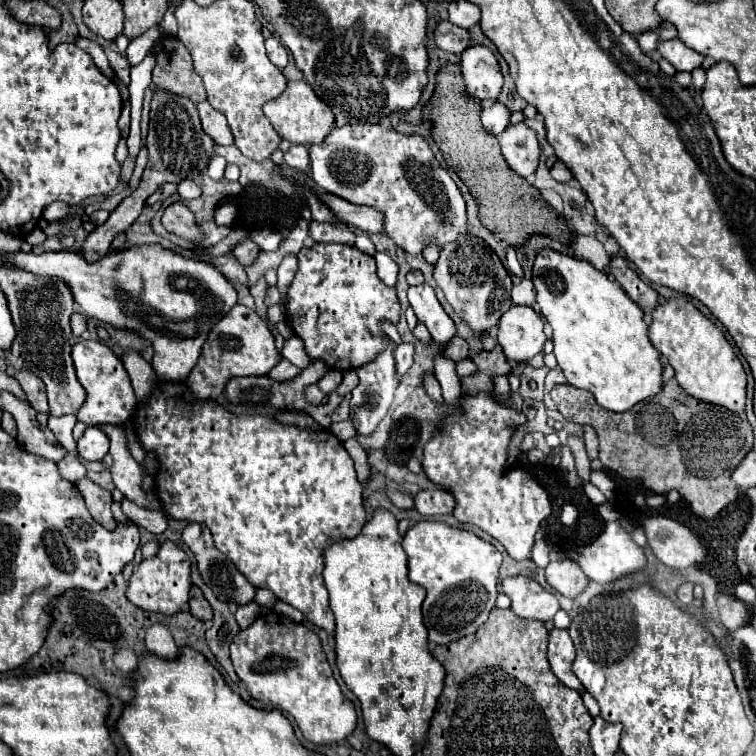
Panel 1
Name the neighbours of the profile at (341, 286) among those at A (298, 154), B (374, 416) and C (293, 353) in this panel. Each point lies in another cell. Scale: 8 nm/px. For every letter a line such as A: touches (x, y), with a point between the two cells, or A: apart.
A: apart
B: touches (374, 356)
C: touches (304, 345)

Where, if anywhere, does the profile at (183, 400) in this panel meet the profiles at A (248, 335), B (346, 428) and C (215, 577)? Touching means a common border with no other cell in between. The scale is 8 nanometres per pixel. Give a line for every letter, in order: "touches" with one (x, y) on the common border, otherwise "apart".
A: touches (196, 396)
B: touches (335, 435)
C: touches (223, 553)

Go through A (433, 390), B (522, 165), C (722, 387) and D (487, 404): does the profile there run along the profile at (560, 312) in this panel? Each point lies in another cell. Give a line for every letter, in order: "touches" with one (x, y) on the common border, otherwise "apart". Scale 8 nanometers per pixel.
A: apart
B: apart
C: touches (651, 343)
D: apart

